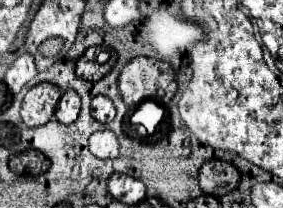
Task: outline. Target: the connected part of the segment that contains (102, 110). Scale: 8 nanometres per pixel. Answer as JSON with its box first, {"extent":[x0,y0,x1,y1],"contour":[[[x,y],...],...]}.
{"extent":[92,95,116,123],"contour":[[[98,95],[92,99],[92,117],[100,123],[110,123],[116,115],[114,103],[106,95]]]}

